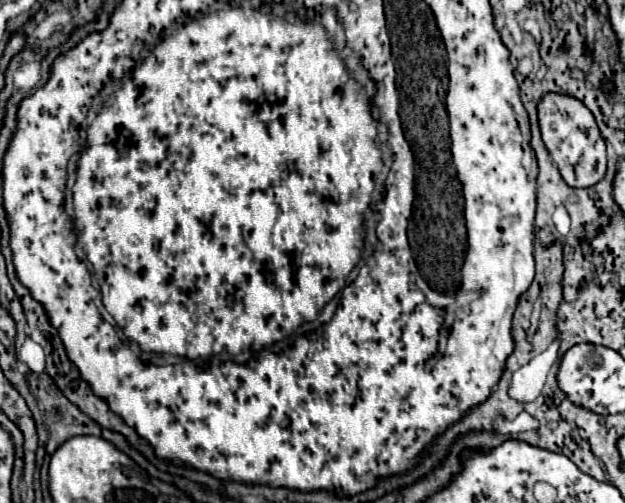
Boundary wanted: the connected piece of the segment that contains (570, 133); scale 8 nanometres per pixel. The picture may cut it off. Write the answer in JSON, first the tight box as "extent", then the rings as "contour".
{"extent":[538,93,607,187],"contour":[[[562,93],[542,95],[538,103],[538,125],[542,141],[566,185],[590,187],[604,177],[607,170],[606,145],[594,121],[594,115],[580,99]]]}

